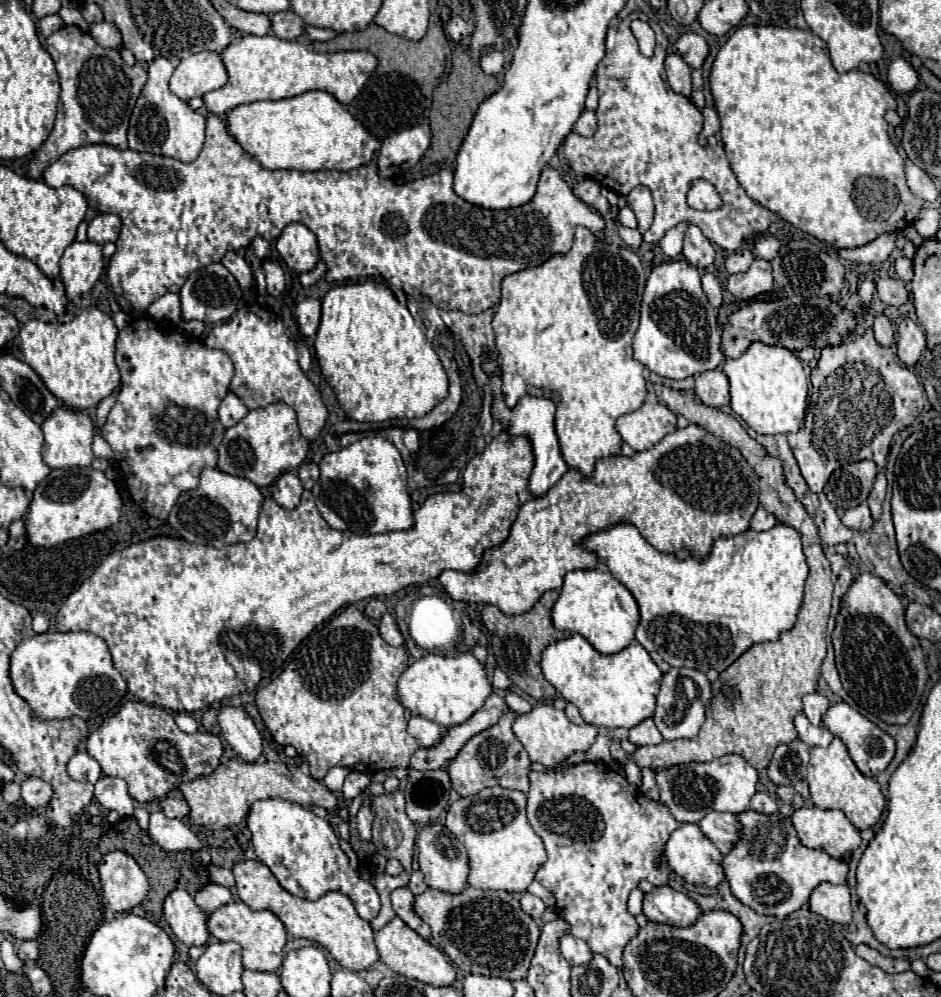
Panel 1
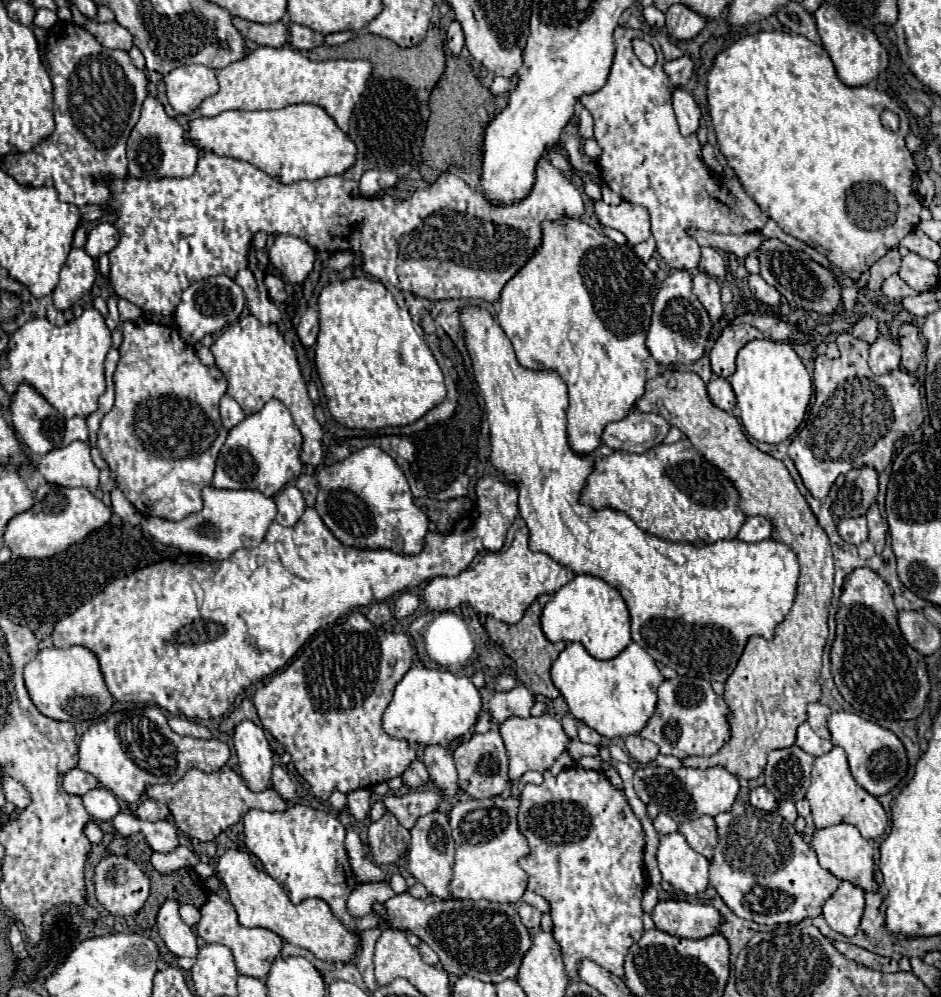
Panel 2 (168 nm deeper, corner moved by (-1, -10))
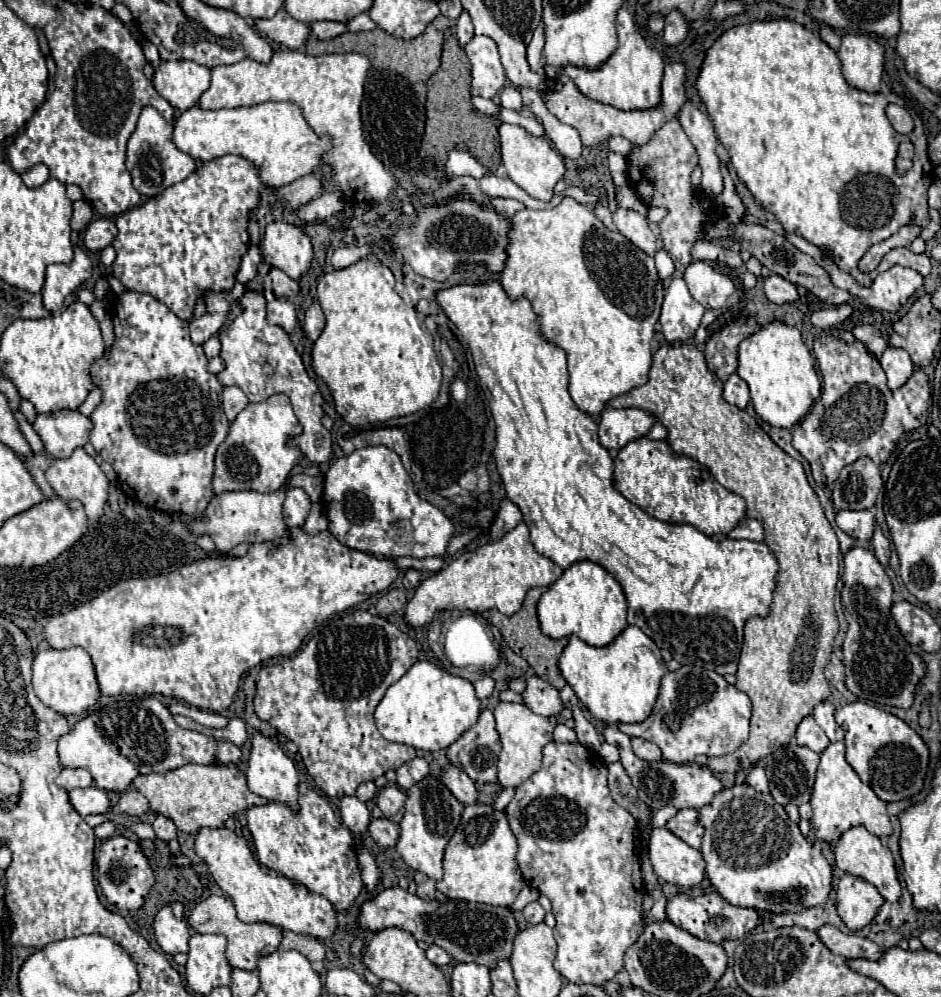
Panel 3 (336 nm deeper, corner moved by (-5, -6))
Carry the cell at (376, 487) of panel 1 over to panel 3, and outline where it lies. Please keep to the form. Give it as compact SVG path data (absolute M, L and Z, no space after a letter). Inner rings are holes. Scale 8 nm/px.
M366 446L350 456L338 458L324 474L324 496L322 504L330 520L328 530L336 540L348 548L360 552L372 552L376 556L412 556L412 558L446 558L446 548L456 532L450 518L446 518L430 502L422 502L414 492L414 484L404 470L400 456L386 446Z

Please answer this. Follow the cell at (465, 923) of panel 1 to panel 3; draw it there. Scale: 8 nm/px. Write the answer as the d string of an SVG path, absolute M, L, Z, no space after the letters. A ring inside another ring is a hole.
M400 886L386 888L370 900L364 900L360 906L358 928L368 932L378 932L384 928L404 928L416 940L424 940L426 944L434 944L444 948L454 956L456 962L476 962L488 968L494 968L494 960L508 958L512 940L520 930L514 914L504 906L486 906L476 902L436 902L436 900L422 900Z

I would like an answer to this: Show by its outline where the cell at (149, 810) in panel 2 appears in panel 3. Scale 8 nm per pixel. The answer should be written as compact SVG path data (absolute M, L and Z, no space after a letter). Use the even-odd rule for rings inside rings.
M128 788L126 792L120 794L118 798L118 808L122 812L126 812L128 816L142 816L148 812L148 804L146 804L146 798L134 790L134 788Z

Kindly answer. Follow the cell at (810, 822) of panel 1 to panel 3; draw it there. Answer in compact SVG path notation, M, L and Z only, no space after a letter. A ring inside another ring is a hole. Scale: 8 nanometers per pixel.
M864 826L850 828L848 832L842 834L836 848L832 848L832 852L834 852L834 858L836 858L836 866L840 870L872 882L888 902L900 902L902 890L900 890L900 880L898 880L898 872L896 872L896 866L894 866L892 852L890 852L888 846L884 846L880 842L878 836L870 834Z

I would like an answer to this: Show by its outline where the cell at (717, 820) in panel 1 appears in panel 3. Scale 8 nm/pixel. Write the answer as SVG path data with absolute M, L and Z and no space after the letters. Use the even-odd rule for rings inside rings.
M684 808L680 810L676 816L672 816L666 822L666 828L678 836L680 840L684 840L688 846L692 848L700 848L702 842L702 826L698 824L698 812L694 808Z

